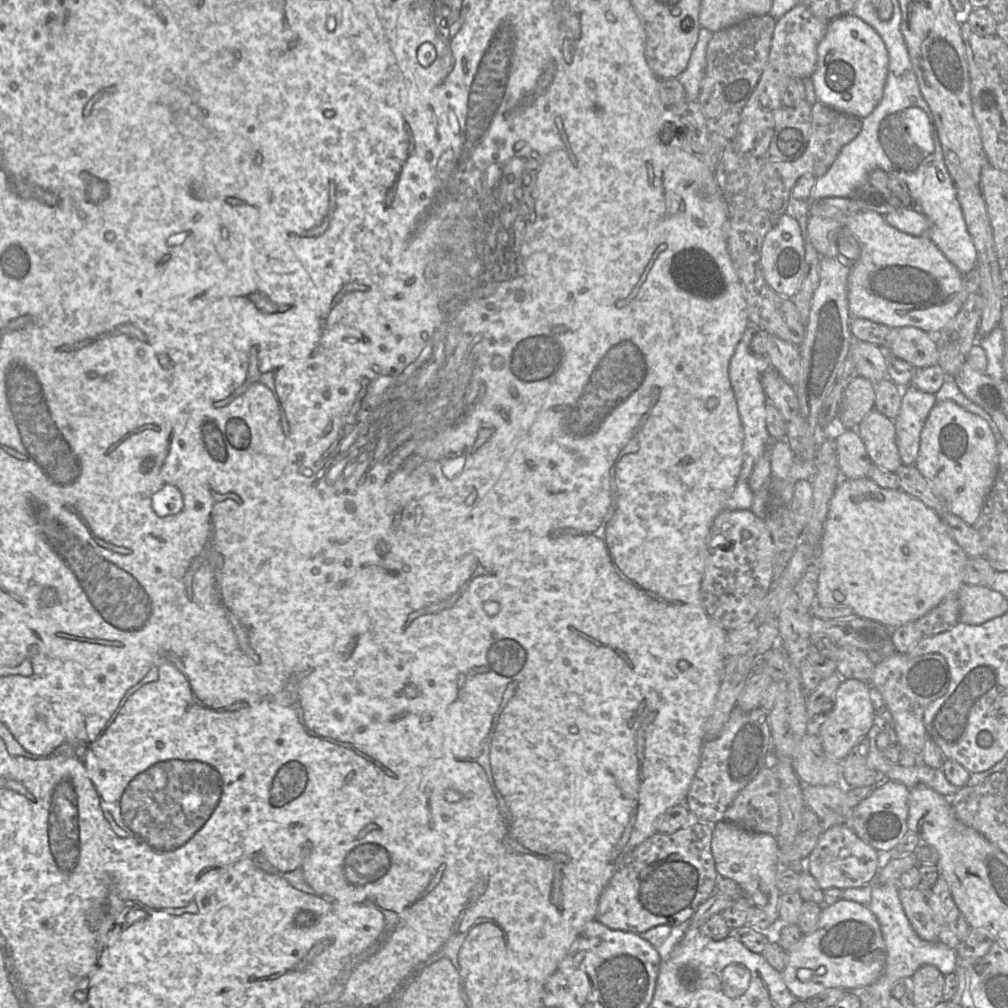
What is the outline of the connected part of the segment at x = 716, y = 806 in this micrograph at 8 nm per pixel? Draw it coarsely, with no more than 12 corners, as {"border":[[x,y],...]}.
{"border":[[732,710],[685,805],[716,824],[775,749],[769,712]]}

